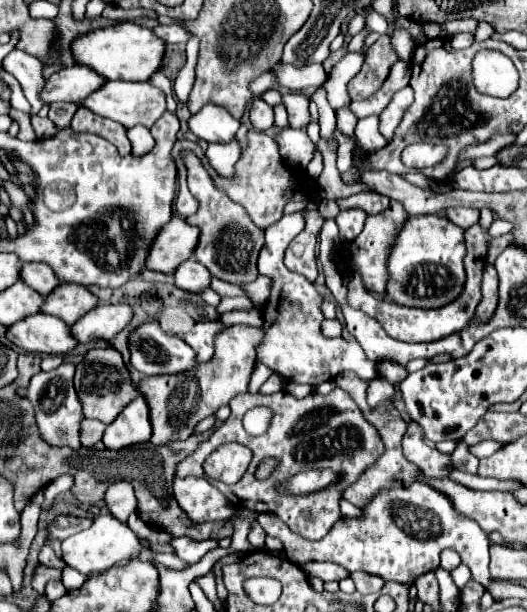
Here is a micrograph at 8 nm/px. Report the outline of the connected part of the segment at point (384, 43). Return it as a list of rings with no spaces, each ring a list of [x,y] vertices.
[[[381,35],[369,47],[363,69],[349,81],[351,99],[355,101],[355,99],[365,99],[365,97],[373,95],[381,87],[385,77],[389,75],[389,69],[395,61],[399,61],[399,57],[397,57],[397,53],[393,53],[391,39],[387,35],[385,37]]]

